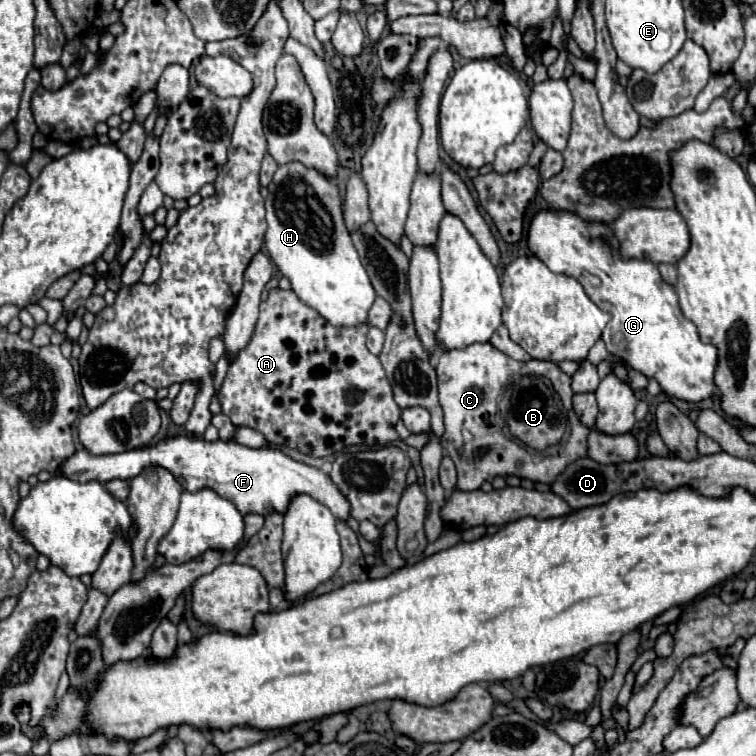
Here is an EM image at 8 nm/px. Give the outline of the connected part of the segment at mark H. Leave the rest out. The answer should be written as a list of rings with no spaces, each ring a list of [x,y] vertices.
[[[291,162],[277,168],[267,188],[265,248],[291,282],[293,292],[335,326],[367,322],[367,312],[377,294],[343,224],[341,194],[335,180],[315,168]]]

